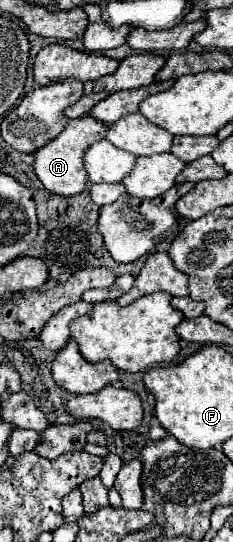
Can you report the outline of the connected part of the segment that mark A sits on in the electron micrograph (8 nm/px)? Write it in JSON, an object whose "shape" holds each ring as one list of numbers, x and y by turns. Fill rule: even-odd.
{"shape":[[82,115,78,119,72,119,66,129,52,139,48,145,40,147,38,151,34,151,34,173,40,179,40,183,50,191,56,193,60,197,70,197,76,193,82,193,86,189,86,171,82,165,82,157,86,147,90,147,94,141,100,141,106,137,106,125,102,125,100,121,94,121,90,115]]}

